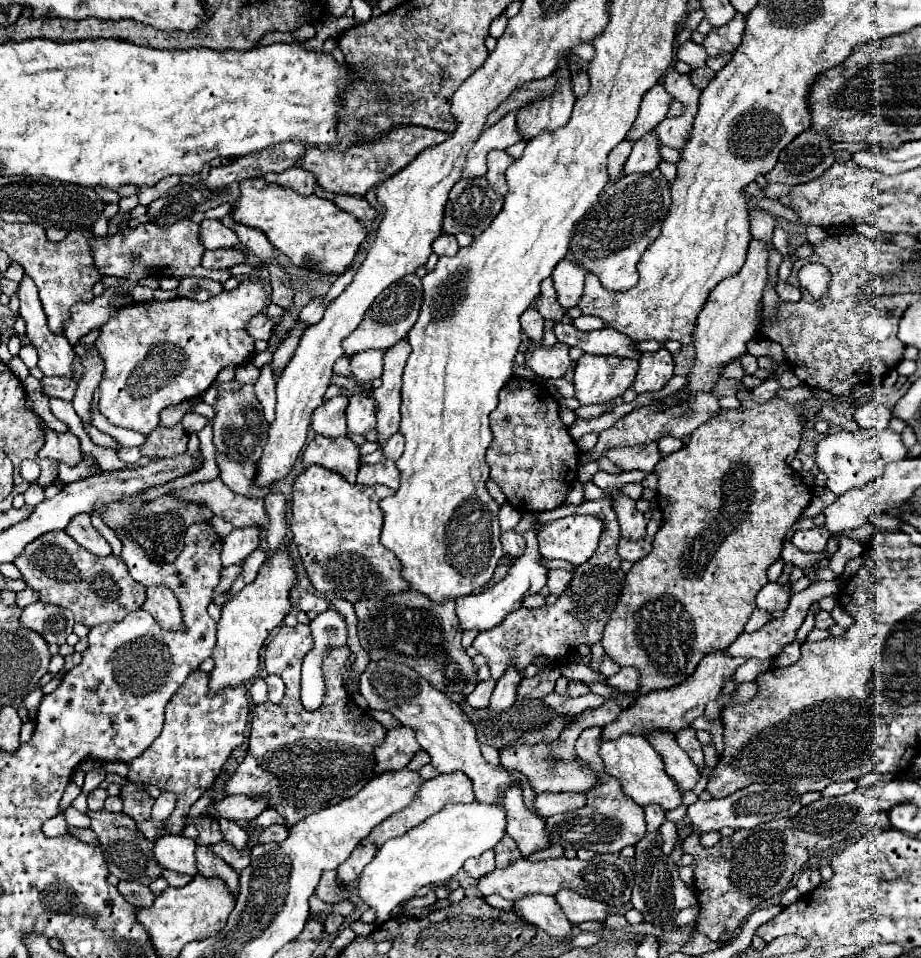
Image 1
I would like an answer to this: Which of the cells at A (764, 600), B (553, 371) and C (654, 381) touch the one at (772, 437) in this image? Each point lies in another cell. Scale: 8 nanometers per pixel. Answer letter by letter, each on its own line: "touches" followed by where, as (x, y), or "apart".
A: touches (756, 594)
B: apart
C: apart

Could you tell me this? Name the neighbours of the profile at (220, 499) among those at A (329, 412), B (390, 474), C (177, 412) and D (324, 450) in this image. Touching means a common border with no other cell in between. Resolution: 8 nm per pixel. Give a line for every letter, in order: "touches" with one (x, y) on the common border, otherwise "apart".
A: apart
B: apart
C: apart
D: apart

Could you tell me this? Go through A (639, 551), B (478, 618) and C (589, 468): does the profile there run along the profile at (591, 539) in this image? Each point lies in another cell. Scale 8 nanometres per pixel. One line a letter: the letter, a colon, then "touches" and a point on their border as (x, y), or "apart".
A: apart
B: touches (537, 546)
C: apart

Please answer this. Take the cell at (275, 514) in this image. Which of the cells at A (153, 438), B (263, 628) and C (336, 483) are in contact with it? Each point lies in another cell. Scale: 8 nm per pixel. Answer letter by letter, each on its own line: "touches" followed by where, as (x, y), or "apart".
A: apart
B: touches (278, 548)
C: touches (287, 524)

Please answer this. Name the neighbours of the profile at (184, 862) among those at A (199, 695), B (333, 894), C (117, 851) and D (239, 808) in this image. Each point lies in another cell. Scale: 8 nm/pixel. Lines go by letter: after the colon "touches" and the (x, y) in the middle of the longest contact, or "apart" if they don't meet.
A: touches (173, 834)
B: apart
C: touches (153, 856)
D: apart

